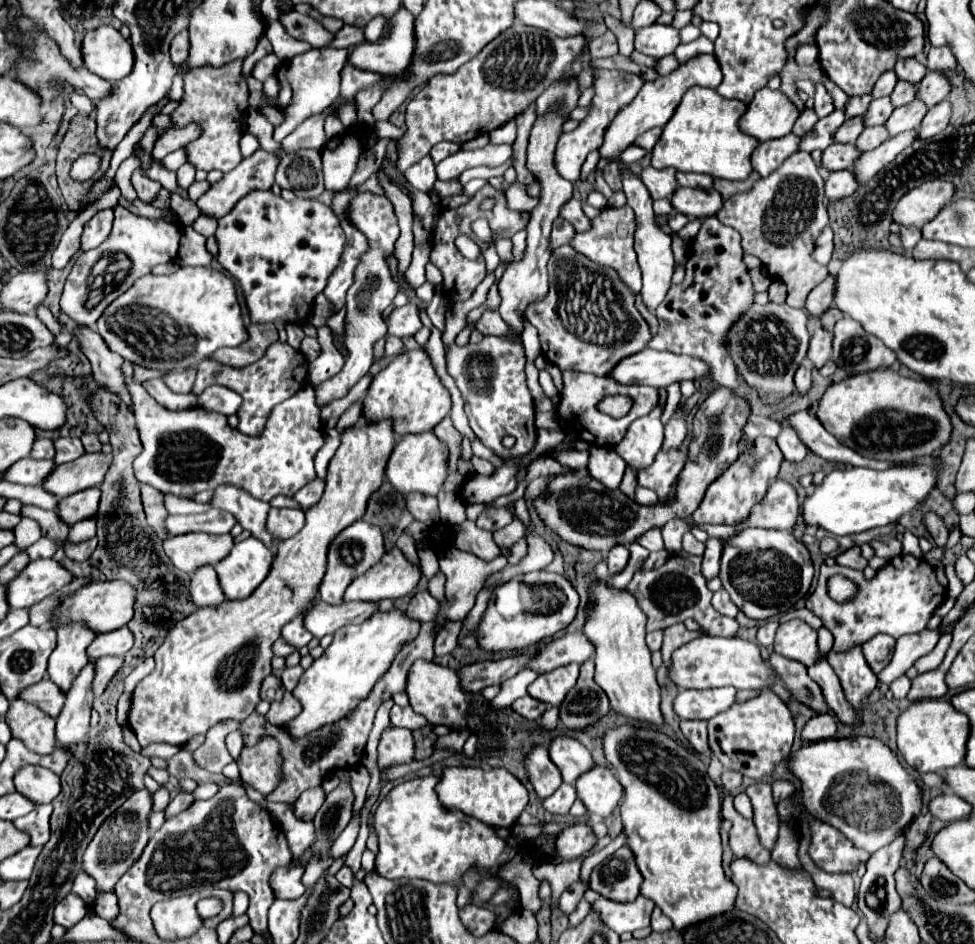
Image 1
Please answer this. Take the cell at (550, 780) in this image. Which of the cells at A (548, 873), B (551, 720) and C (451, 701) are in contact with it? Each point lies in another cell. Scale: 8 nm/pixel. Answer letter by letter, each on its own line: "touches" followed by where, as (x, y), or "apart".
A: apart
B: apart
C: apart

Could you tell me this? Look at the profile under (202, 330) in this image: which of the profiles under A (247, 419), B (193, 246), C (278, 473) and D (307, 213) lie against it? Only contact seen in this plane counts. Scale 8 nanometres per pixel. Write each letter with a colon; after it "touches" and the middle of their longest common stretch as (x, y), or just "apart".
A: touches (201, 361)
B: touches (194, 266)
C: touches (129, 363)
D: touches (234, 280)

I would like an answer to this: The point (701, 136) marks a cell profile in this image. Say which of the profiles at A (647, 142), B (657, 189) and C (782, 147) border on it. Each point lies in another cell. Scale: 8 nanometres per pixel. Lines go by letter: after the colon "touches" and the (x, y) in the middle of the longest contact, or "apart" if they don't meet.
A: touches (658, 139)
B: touches (663, 168)
C: touches (752, 155)

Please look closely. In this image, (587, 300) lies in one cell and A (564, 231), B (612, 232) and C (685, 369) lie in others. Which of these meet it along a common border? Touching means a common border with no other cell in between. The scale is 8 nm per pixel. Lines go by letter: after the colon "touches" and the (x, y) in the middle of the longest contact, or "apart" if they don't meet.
A: touches (559, 246)
B: touches (603, 266)
C: touches (625, 357)

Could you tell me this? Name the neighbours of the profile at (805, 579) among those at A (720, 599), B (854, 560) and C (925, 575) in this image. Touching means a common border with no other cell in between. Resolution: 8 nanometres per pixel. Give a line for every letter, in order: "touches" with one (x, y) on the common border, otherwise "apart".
A: touches (731, 599)
B: apart
C: touches (807, 594)

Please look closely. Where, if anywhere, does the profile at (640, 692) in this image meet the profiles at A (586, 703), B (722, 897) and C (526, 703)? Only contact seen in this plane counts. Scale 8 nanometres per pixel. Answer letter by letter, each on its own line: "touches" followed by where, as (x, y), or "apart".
A: touches (600, 685)
B: touches (649, 724)
C: apart

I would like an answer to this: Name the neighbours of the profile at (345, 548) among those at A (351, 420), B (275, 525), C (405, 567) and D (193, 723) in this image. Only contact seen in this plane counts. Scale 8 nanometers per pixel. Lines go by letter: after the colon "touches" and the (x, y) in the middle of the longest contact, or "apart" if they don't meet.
A: apart
B: apart
C: touches (362, 575)
D: touches (326, 553)

